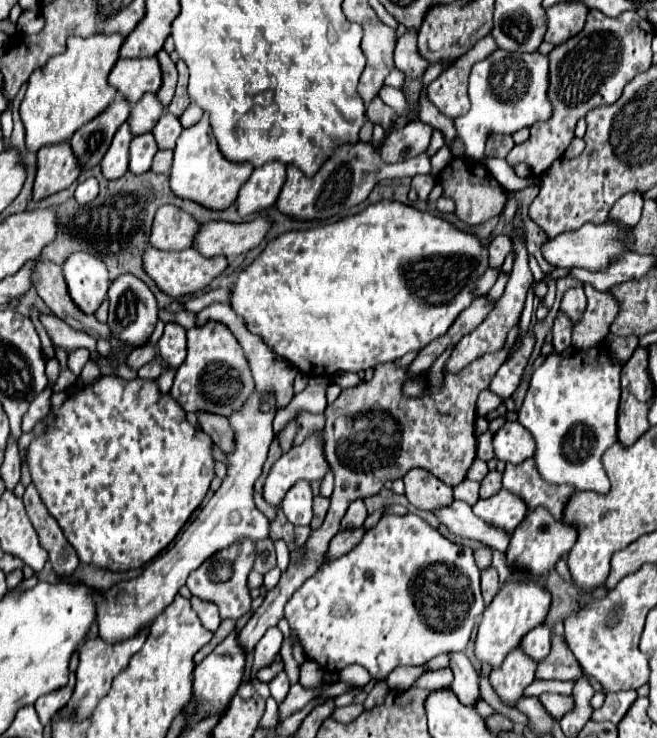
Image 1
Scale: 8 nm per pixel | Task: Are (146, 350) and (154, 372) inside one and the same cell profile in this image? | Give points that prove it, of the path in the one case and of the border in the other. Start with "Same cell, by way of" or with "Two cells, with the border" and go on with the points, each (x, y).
Two cells, with the border (137, 370), (140, 369), (140, 367), (146, 365), (146, 363), (150, 363), (150, 361), (153, 361), (156, 358)

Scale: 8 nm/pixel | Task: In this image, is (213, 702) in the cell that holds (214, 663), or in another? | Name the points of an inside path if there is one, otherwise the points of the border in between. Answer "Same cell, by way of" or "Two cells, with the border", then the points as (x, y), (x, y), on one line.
Same cell, by way of (215, 700)

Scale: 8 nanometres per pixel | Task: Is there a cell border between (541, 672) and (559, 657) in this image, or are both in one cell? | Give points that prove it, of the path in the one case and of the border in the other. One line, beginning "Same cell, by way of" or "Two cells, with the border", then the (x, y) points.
Same cell, by way of (548, 661)

